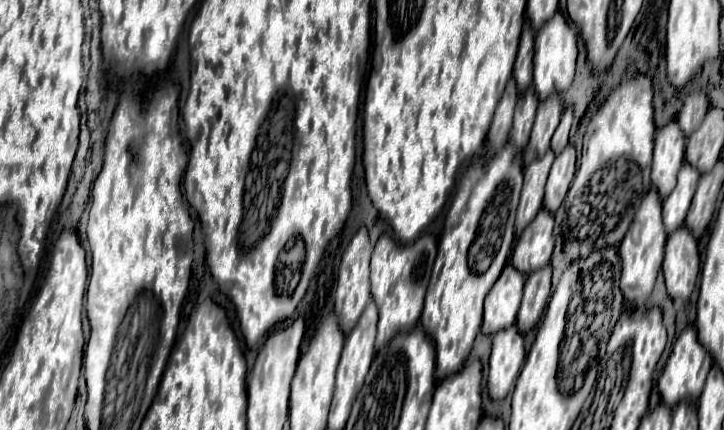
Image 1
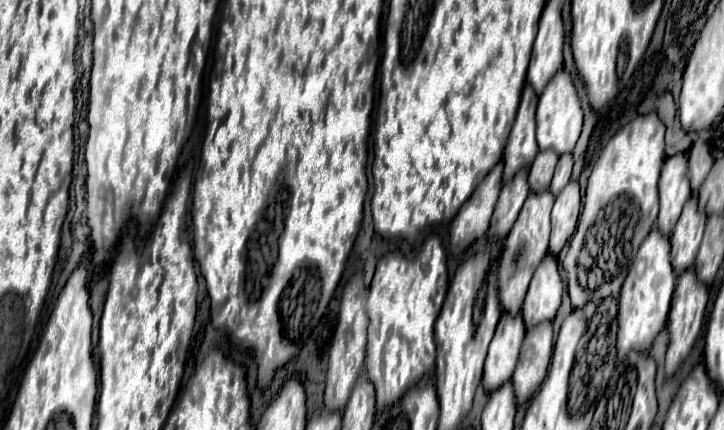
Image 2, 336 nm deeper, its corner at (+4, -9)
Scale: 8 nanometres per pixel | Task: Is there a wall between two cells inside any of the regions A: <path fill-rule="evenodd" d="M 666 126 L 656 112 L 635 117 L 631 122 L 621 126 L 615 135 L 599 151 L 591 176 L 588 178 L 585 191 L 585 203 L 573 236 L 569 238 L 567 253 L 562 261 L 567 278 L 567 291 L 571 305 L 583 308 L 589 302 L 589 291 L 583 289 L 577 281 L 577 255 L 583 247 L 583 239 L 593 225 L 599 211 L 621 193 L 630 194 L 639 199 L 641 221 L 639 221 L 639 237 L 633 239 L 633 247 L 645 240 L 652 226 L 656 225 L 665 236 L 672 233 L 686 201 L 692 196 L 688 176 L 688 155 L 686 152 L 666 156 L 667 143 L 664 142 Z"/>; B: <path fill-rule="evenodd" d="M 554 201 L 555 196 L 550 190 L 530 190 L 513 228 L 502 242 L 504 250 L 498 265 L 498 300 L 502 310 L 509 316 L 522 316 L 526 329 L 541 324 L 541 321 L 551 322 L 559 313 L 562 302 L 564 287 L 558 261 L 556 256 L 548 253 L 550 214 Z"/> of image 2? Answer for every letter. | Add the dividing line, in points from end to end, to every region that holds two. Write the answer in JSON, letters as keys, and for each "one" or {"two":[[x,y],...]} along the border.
{"A":{"two":[[666,156],[657,180],[658,209],[655,224]]},"B":{"two":[[547,252],[532,272],[520,313]]}}

